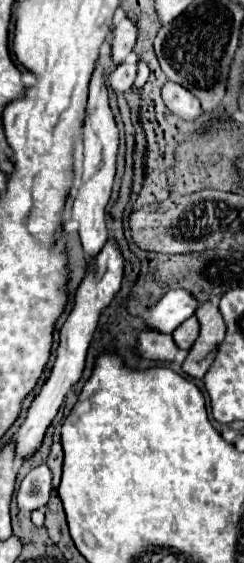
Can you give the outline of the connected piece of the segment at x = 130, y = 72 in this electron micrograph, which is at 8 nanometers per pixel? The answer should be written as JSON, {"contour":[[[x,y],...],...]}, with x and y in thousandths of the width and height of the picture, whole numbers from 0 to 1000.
{"contour":[[[516,110],[443,135],[443,149],[467,163],[516,163],[541,156],[549,139],[557,139],[557,110]]]}

